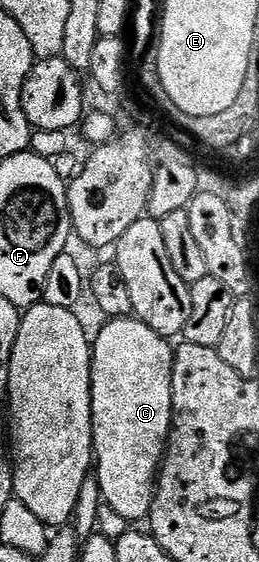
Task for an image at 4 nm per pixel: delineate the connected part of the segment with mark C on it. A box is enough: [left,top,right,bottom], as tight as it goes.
[90,318,174,521]

